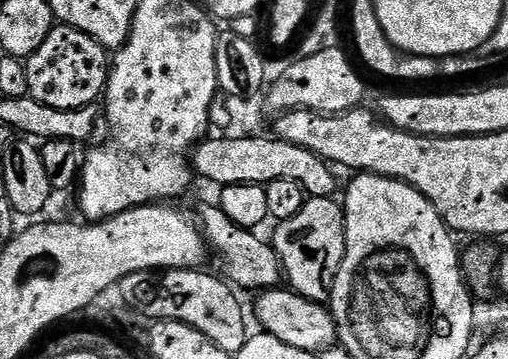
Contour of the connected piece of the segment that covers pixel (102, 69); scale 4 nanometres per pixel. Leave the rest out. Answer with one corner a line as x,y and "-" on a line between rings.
56,24
45,44
41,44
26,63
30,97
41,100
41,104
49,104
49,108
76,110
96,105
104,97
109,73
108,51
77,28

